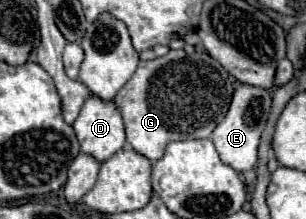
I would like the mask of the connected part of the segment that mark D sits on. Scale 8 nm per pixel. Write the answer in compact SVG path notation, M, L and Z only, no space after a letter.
M94 96L86 100L72 128L80 142L80 150L100 164L116 154L126 142L124 124L114 102L98 102Z

